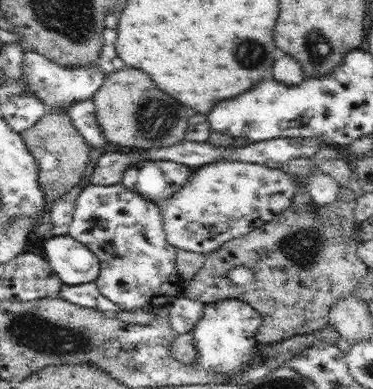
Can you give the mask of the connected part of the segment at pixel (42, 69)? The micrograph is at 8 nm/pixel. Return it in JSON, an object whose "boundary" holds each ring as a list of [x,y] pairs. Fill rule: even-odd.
{"boundary":[[[27,49],[22,62],[21,77],[27,83],[29,91],[45,103],[47,113],[65,113],[67,109],[77,103],[93,99],[95,93],[105,81],[105,76],[99,71],[98,65],[91,66],[63,66],[45,62],[42,55],[36,55],[31,49]]]}

